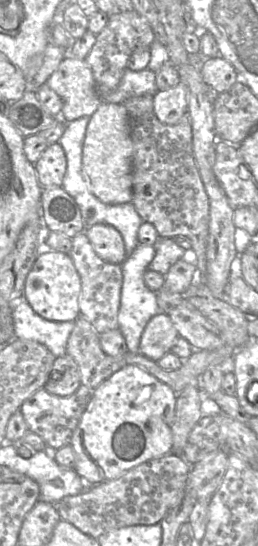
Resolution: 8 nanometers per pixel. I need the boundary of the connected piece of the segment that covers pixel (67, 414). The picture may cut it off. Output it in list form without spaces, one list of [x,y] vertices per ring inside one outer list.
[[[81,384],[72,395],[60,397],[50,394],[45,387],[39,389],[25,400],[20,408],[28,430],[40,436],[51,453],[65,445],[70,445],[73,432],[89,404],[92,391],[87,386]]]

